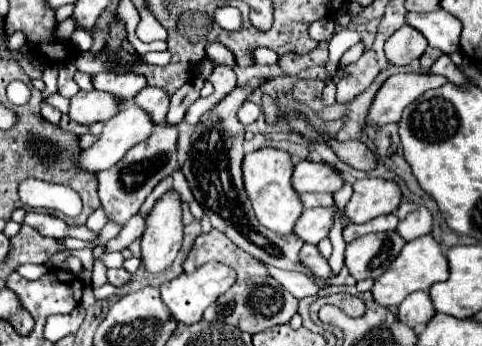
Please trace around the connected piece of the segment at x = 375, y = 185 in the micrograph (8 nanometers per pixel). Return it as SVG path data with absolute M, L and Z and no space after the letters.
M363 178L353 184L353 196L347 204L347 216L351 222L361 224L377 216L391 214L399 208L401 188L393 180Z

